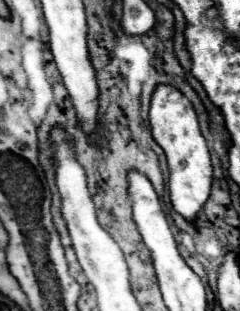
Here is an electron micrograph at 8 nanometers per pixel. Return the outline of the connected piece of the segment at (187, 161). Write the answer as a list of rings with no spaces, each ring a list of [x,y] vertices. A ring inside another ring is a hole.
[[[158,84],[150,100],[150,128],[152,128],[152,138],[160,144],[160,148],[168,158],[170,202],[174,210],[180,216],[184,216],[184,220],[194,224],[198,212],[202,210],[204,202],[210,196],[212,166],[210,166],[208,144],[200,134],[198,118],[190,100],[178,88],[170,84]]]

